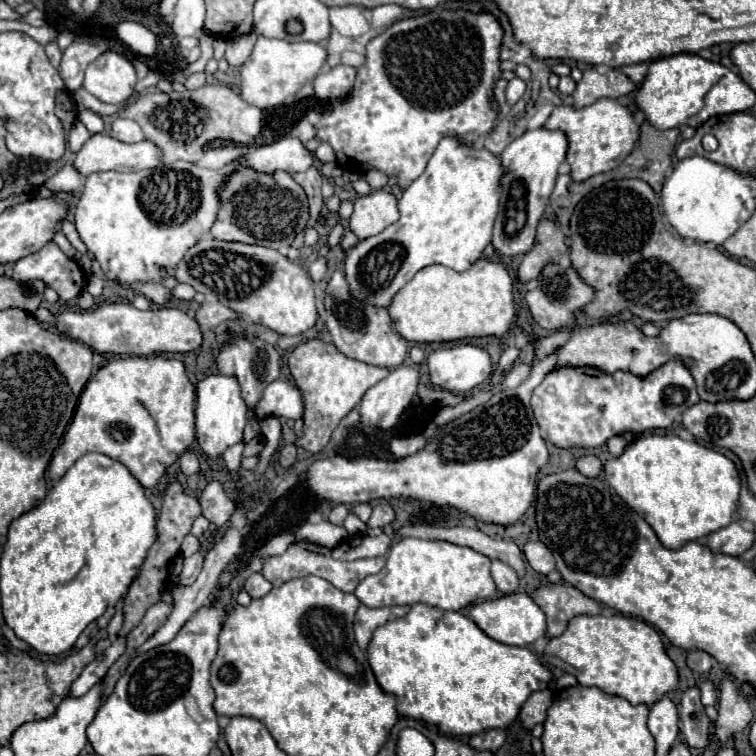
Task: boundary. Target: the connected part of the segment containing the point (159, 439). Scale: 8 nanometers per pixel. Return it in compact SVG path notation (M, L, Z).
M152 355L152 357L124 357L106 363L88 381L88 385L80 395L74 419L68 425L64 441L56 449L54 459L50 463L48 469L50 479L56 483L68 471L68 467L76 463L76 459L80 459L90 451L96 451L126 465L128 471L144 487L154 487L164 475L166 467L170 467L194 441L194 399L196 399L194 385L188 381L184 365L178 359Z

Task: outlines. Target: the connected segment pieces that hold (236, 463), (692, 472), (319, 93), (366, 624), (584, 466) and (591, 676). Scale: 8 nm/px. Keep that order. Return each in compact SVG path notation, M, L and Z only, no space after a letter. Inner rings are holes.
M240 441L240 443L236 443L236 445L232 445L232 447L228 447L226 451L224 451L224 463L226 463L226 467L230 469L230 473L232 475L236 475L238 473L238 469L240 469L240 459L242 459L242 449L244 449L244 441Z
M640 435L624 449L620 457L606 461L604 477L608 485L624 499L624 503L654 529L660 543L668 549L680 549L688 541L696 541L726 527L736 513L736 501L740 493L738 471L726 455L706 449L694 441L684 441L676 435Z
M336 65L314 79L314 91L318 99L336 101L350 95L356 79L356 67Z
M360 607L356 611L356 619L354 619L354 633L356 633L356 643L362 651L366 651L370 639L372 639L372 631L376 631L376 627L380 627L382 623L386 623L388 619L396 619L396 617L404 617L408 613L408 607L382 607L382 609L368 609L368 607Z
M582 455L576 461L576 469L586 477L598 477L600 471L602 471L602 463L600 463L600 459L596 455Z
M578 615L564 635L550 639L546 661L578 679L578 685L600 687L610 695L628 699L632 705L654 705L678 689L678 671L666 655L660 635L642 619L622 615Z

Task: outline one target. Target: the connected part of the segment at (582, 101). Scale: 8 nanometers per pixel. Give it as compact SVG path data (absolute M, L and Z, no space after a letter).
M594 67L584 71L582 81L576 85L574 107L592 105L600 97L622 97L636 89L630 77L626 77L620 69L610 69L610 73L598 73Z

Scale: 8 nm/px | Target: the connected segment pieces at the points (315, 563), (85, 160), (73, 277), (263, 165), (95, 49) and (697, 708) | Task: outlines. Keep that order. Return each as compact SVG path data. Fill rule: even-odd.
M294 541L286 553L278 555L278 557L270 557L264 561L262 567L262 575L274 585L280 587L282 583L294 579L294 577L306 577L306 575L318 575L326 581L330 581L334 587L338 589L354 589L366 575L370 573L378 573L382 567L386 565L386 557L374 557L374 559L358 559L358 561L338 561L330 555L330 549L320 547L316 543L308 543L308 541Z
M98 133L92 135L84 147L76 153L74 167L82 175L90 175L96 171L142 171L142 169L156 169L162 165L162 151L160 147L144 139L140 143L120 143L118 139Z
M52 241L46 243L40 251L16 261L12 279L16 281L42 279L64 301L78 297L86 285L86 277L80 265L74 259L68 259L62 253L62 249Z
M282 137L272 145L262 145L252 149L250 155L242 157L242 163L264 173L272 171L298 173L314 165L314 155L304 147L300 139Z
M74 41L62 55L60 61L60 75L64 79L64 85L68 91L76 91L82 87L84 81L84 69L92 59L96 59L102 51L108 51L104 43L90 43L90 41Z
M690 687L684 691L680 701L680 729L690 747L704 749L710 737L710 719L704 713L704 705L700 703L700 689Z

